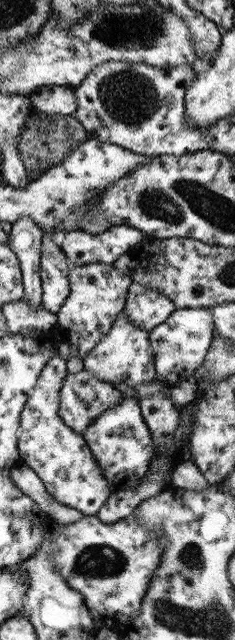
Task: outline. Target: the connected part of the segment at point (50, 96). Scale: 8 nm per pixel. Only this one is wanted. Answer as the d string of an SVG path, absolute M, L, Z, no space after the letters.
M51 86L32 92L27 96L27 99L32 99L33 109L38 109L46 115L71 115L78 107L73 89L66 86Z

